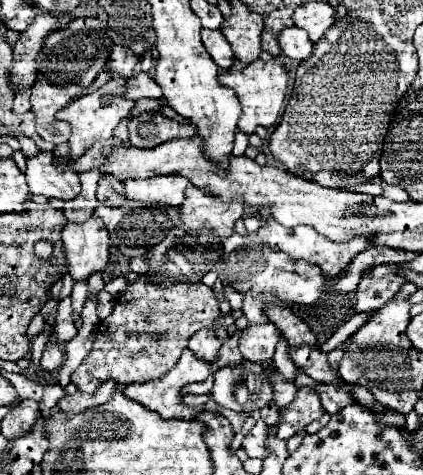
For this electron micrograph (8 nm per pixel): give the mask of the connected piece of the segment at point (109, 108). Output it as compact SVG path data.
M117 76L117 78L111 78L105 86L93 90L91 94L85 94L85 96L77 98L75 102L71 102L69 106L65 106L65 108L61 108L57 112L59 120L67 120L71 124L69 144L71 144L71 156L73 156L73 160L81 158L83 152L93 146L93 142L111 138L113 130L121 124L121 120L125 120L133 112L135 102L127 100L123 96L125 90L127 90L127 78Z

